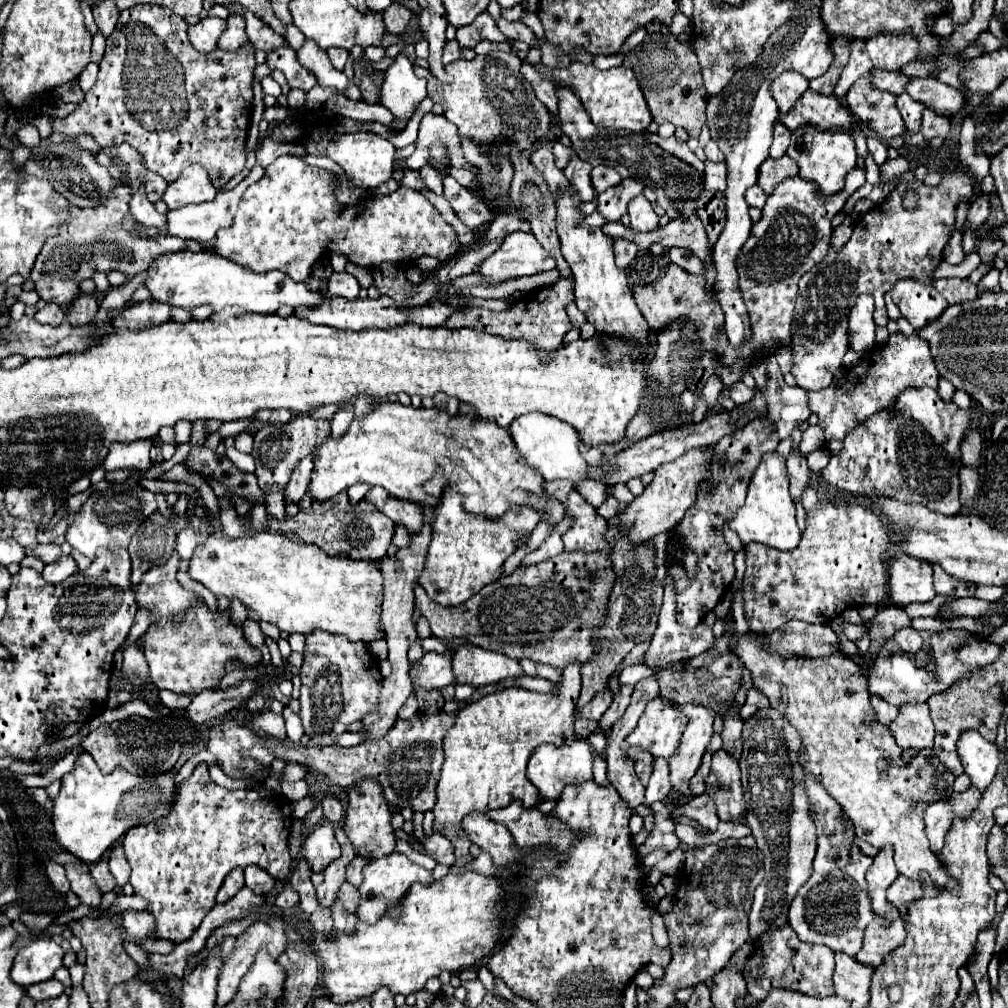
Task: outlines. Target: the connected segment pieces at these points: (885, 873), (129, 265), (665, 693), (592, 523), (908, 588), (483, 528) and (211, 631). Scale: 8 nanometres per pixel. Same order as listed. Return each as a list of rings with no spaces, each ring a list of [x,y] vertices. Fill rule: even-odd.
[[[886,846],[876,854],[874,864],[866,874],[868,892],[872,898],[872,910],[876,916],[882,916],[886,922],[894,922],[896,918],[900,918],[900,912],[892,904],[888,904],[888,900],[886,900],[886,888],[898,876],[900,876],[900,872],[896,870],[894,858],[892,858],[892,848]]]
[[[120,184],[110,190],[108,198],[96,208],[78,208],[72,204],[68,206],[70,220],[60,226],[60,232],[56,236],[46,240],[30,274],[38,288],[36,292],[46,304],[56,302],[58,306],[66,308],[80,294],[80,282],[92,278],[96,270],[104,274],[108,274],[110,270],[118,270],[126,276],[134,276],[148,268],[156,256],[184,250],[184,240],[172,240],[172,236],[138,238],[135,231],[137,221],[134,223],[128,206],[130,198],[130,186]]]
[[[732,652],[718,654],[710,664],[704,664],[696,670],[690,668],[690,662],[684,662],[678,670],[658,670],[654,678],[658,680],[662,698],[668,698],[674,704],[700,704],[710,708],[714,716],[722,716],[722,750],[740,760],[744,722],[740,718],[740,706],[736,704],[736,692],[742,688],[742,662]]]
[[[574,490],[570,492],[570,500],[566,504],[566,514],[574,516],[574,526],[562,536],[566,552],[606,552],[610,554],[610,546],[606,540],[606,520],[600,518],[594,506],[586,504],[584,498]]]
[[[904,552],[892,554],[888,558],[888,596],[902,608],[912,602],[930,602],[936,596],[932,566]]]
[[[446,490],[430,522],[432,534],[420,586],[426,590],[430,600],[442,606],[464,604],[468,598],[472,598],[472,594],[476,594],[476,590],[482,590],[484,586],[496,582],[496,578],[502,576],[506,558],[516,552],[516,542],[520,538],[528,538],[542,516],[532,508],[520,506],[512,508],[508,514],[504,514],[504,518],[490,520],[468,514],[470,508],[466,496],[463,503],[462,506],[460,494],[456,494],[454,490]]]
[[[200,596],[188,608],[184,618],[164,618],[152,622],[148,632],[142,636],[142,646],[154,686],[176,694],[200,694],[206,688],[218,686],[230,660],[240,662],[246,668],[262,662],[262,652],[246,642],[242,628],[232,624],[230,612],[208,610]]]

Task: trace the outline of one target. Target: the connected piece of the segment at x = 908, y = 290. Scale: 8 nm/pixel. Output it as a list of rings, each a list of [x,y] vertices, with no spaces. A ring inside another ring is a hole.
[[[902,278],[890,290],[894,304],[902,316],[916,328],[924,328],[934,322],[948,306],[948,302],[930,284],[922,284],[914,278]]]

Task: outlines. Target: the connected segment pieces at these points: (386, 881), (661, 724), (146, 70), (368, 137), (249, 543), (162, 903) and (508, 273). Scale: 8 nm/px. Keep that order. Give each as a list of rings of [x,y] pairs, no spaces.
[[[394,852],[394,854],[388,854],[384,858],[378,858],[378,860],[370,860],[366,866],[364,866],[364,882],[360,884],[360,902],[358,902],[358,912],[364,914],[364,916],[376,916],[376,920],[380,920],[382,916],[388,914],[388,910],[392,906],[396,906],[410,890],[410,886],[414,882],[420,882],[420,884],[426,884],[430,886],[434,882],[432,878],[432,872],[428,872],[426,868],[410,862],[404,854],[400,852]]]
[[[654,698],[646,704],[646,712],[626,740],[628,744],[644,746],[644,750],[652,752],[656,758],[670,758],[686,724],[688,718],[680,714],[674,704],[668,704],[662,698]]]
[[[144,4],[144,6],[134,6],[132,10],[124,10],[124,14],[120,14],[120,20],[116,24],[116,30],[108,36],[106,40],[106,54],[100,62],[100,72],[98,72],[98,80],[94,84],[94,88],[90,88],[84,96],[84,100],[78,104],[78,108],[66,116],[66,118],[50,117],[51,124],[54,124],[54,132],[64,132],[64,134],[80,134],[80,132],[90,132],[98,146],[102,150],[112,148],[112,146],[120,146],[124,142],[128,142],[134,150],[140,152],[142,160],[146,162],[146,168],[150,172],[160,174],[166,182],[174,182],[180,172],[190,166],[190,164],[200,164],[202,168],[208,170],[210,182],[212,186],[220,188],[224,186],[232,176],[236,176],[244,164],[246,164],[246,154],[244,154],[244,142],[248,136],[248,124],[250,124],[250,112],[252,112],[252,80],[254,80],[254,68],[256,68],[256,60],[254,60],[254,46],[250,42],[246,42],[244,46],[240,46],[234,52],[224,52],[220,48],[208,52],[208,54],[200,54],[198,50],[194,50],[194,46],[188,42],[188,24],[184,22],[184,18],[172,14],[172,10],[164,8],[164,6],[152,6],[152,4]]]
[[[336,132],[326,148],[326,156],[332,158],[338,166],[342,166],[342,170],[350,178],[352,186],[364,188],[364,190],[376,188],[378,184],[390,180],[394,152],[396,152],[396,148],[386,138],[372,134],[372,132],[352,132],[352,134]]]
[[[260,532],[256,536],[244,536],[236,540],[226,536],[208,536],[206,544],[196,548],[188,572],[196,582],[204,584],[216,596],[224,594],[226,598],[238,598],[246,608],[258,612],[260,620],[278,626],[286,634],[312,634],[314,630],[326,630],[330,634],[342,634],[352,642],[374,642],[384,638],[380,618],[384,578],[380,568],[372,562],[352,560],[348,554],[328,556],[318,546],[298,544],[282,534]]]
[[[198,764],[188,780],[184,780],[174,796],[172,810],[168,816],[162,816],[156,822],[132,826],[122,846],[126,850],[126,858],[132,868],[130,884],[134,892],[146,900],[150,900],[150,912],[156,918],[156,936],[170,940],[174,944],[184,942],[192,936],[192,932],[200,926],[202,918],[214,908],[216,894],[226,878],[226,874],[236,866],[256,864],[262,866],[272,878],[286,880],[290,876],[290,852],[288,852],[288,836],[292,828],[292,802],[282,794],[268,790],[264,786],[244,788],[244,790],[226,790],[212,782],[208,774],[208,764]]]
[[[514,232],[508,234],[502,246],[494,254],[490,254],[480,266],[476,266],[474,272],[484,276],[492,284],[500,284],[510,278],[532,276],[554,268],[556,262],[552,262],[550,254],[540,246],[532,232]]]

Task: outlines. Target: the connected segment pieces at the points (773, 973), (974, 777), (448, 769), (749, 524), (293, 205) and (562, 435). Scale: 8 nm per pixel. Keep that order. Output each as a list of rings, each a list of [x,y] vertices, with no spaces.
[[[784,926],[782,930],[764,934],[764,938],[756,942],[756,950],[744,964],[742,974],[748,984],[752,1006],[762,1002],[772,988],[786,988],[786,990],[794,990],[800,994],[824,998],[824,996],[834,994],[834,984],[832,984],[834,952],[828,950],[826,946],[802,942],[790,926]]]
[[[964,730],[956,742],[956,752],[964,772],[972,780],[972,786],[984,792],[996,776],[996,766],[1000,764],[996,744],[984,740],[976,730]]]
[[[572,664],[564,668],[564,680],[558,684],[558,694],[538,694],[538,692],[528,692],[528,690],[506,690],[498,694],[484,696],[476,702],[466,704],[458,716],[456,724],[448,730],[444,738],[444,766],[442,766],[442,776],[436,786],[438,802],[432,808],[434,814],[434,832],[440,832],[446,836],[452,846],[456,858],[466,856],[470,848],[470,836],[462,830],[462,818],[474,810],[478,812],[488,812],[494,808],[506,808],[512,800],[522,800],[524,808],[534,808],[536,802],[540,800],[540,794],[532,782],[526,778],[526,762],[534,748],[540,744],[572,744],[578,740],[574,732],[574,710],[576,702],[580,696],[580,664]]]
[[[776,452],[766,454],[756,468],[750,486],[748,486],[748,496],[742,508],[728,520],[730,528],[738,532],[742,544],[750,542],[760,542],[766,546],[774,546],[778,550],[792,550],[800,542],[800,530],[796,524],[796,508],[788,492],[788,470],[786,470],[786,460],[778,456]]]
[[[280,156],[274,164],[270,164],[264,176],[248,186],[242,194],[232,228],[218,232],[218,248],[214,240],[214,250],[220,256],[240,262],[240,266],[248,266],[254,272],[268,270],[284,270],[296,282],[304,282],[316,260],[328,258],[330,254],[344,254],[352,264],[372,268],[380,262],[414,262],[420,256],[434,256],[438,260],[450,260],[460,252],[460,242],[456,242],[456,232],[448,226],[436,208],[428,202],[428,198],[412,188],[400,186],[396,192],[384,198],[368,198],[362,204],[348,206],[342,212],[336,212],[336,198],[330,190],[332,172],[314,168],[296,156]]]
[[[532,412],[532,414],[524,414],[520,418],[516,418],[510,426],[508,432],[512,434],[512,442],[516,444],[520,456],[524,458],[524,462],[538,470],[546,482],[550,480],[570,480],[572,484],[578,484],[586,478],[586,462],[580,456],[580,438],[576,434],[576,430],[572,426],[566,426],[566,422],[560,422],[558,418],[540,414],[540,412]]]

